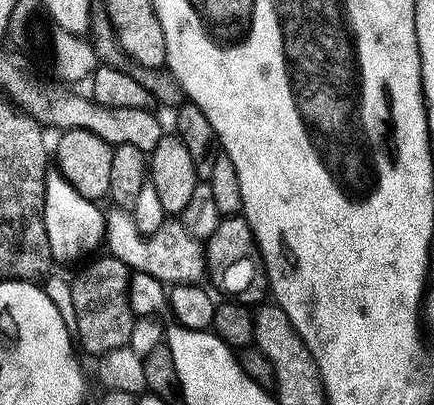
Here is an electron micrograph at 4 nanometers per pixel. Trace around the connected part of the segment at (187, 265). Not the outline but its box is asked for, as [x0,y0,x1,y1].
[105,208,206,287]

